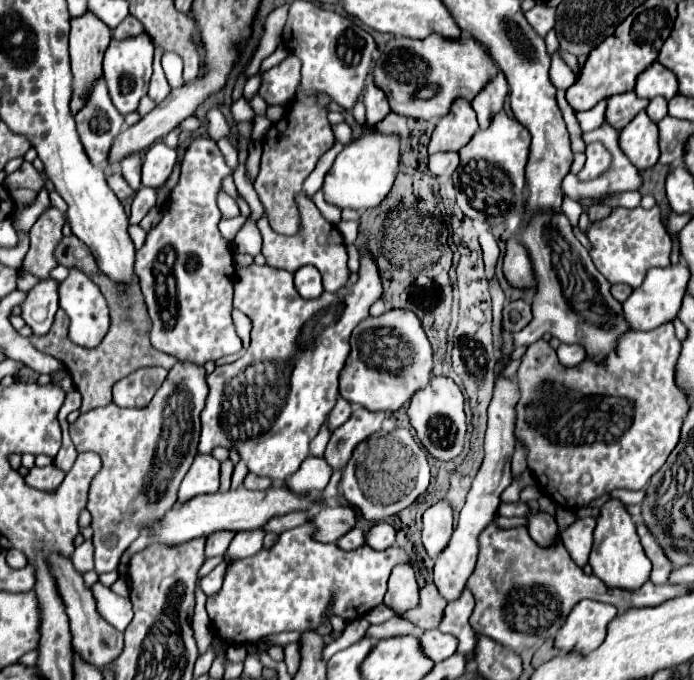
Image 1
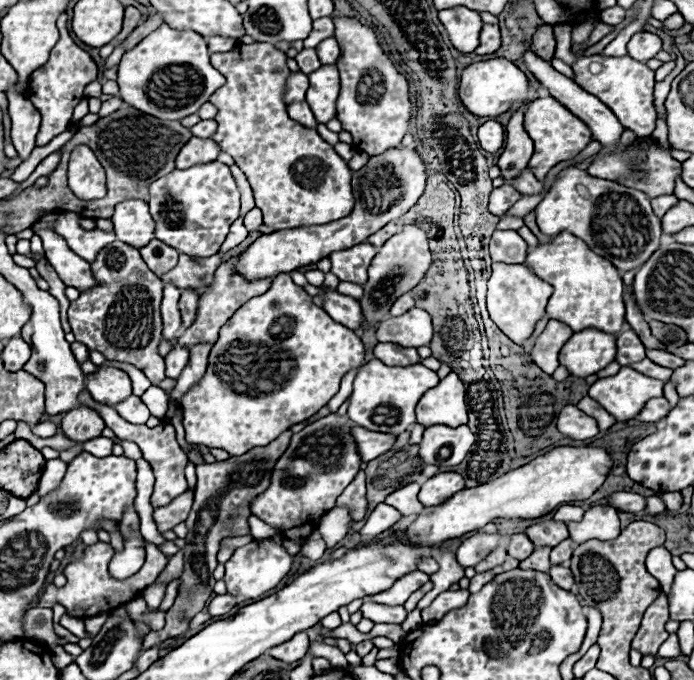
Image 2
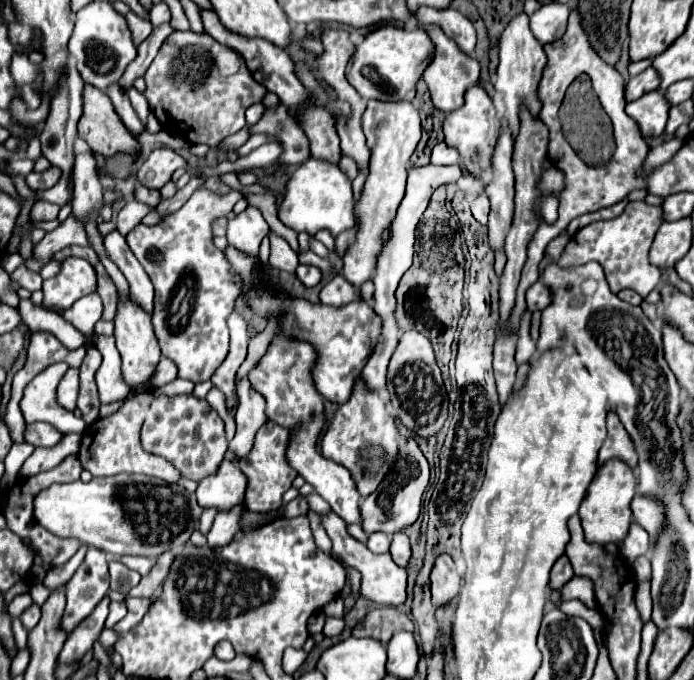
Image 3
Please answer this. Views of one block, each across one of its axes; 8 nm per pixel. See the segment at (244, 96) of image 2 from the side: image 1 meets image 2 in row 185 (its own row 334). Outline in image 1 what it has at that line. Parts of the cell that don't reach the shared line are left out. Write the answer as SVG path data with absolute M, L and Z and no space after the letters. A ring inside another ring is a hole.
M362 252L360 280L356 284L348 284L344 294L324 292L316 300L304 300L296 292L292 278L294 276L286 270L258 264L236 272L234 306L252 320L252 342L242 358L232 364L216 366L216 370L208 376L210 392L202 410L202 436L198 444L200 454L210 454L216 446L226 450L236 448L240 460L248 464L252 474L278 482L292 476L310 454L310 440L318 434L328 412L336 404L338 374L350 352L350 334L364 318L368 318L368 308L382 294L378 268L368 252Z

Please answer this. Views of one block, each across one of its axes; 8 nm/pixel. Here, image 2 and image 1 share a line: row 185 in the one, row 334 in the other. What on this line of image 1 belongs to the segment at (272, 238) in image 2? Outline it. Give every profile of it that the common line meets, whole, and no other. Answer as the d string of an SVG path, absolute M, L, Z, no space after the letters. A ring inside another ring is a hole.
M388 310L378 318L368 316L352 332L350 344L352 350L340 374L340 394L366 410L396 412L410 402L414 390L422 390L434 378L432 346L418 316L410 310Z

